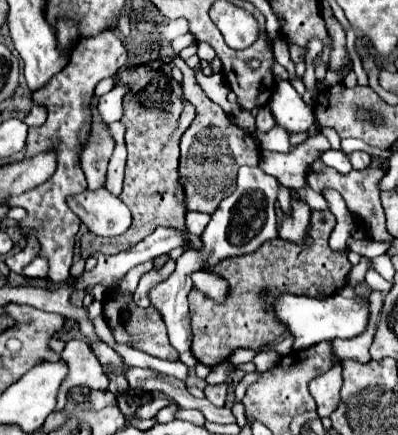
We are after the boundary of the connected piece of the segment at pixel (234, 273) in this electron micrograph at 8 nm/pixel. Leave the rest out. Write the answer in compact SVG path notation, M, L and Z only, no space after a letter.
M313 211L309 239L303 245L275 239L263 243L255 253L225 259L211 271L229 281L229 295L223 305L207 299L201 291L191 289L189 311L193 327L193 355L199 363L215 367L229 359L229 355L243 347L261 351L265 345L283 337L287 327L277 321L271 303L283 293L293 293L301 297L329 297L337 293L347 283L347 273L351 263L345 253L335 253L329 247L329 235L335 227L335 217L331 211Z

